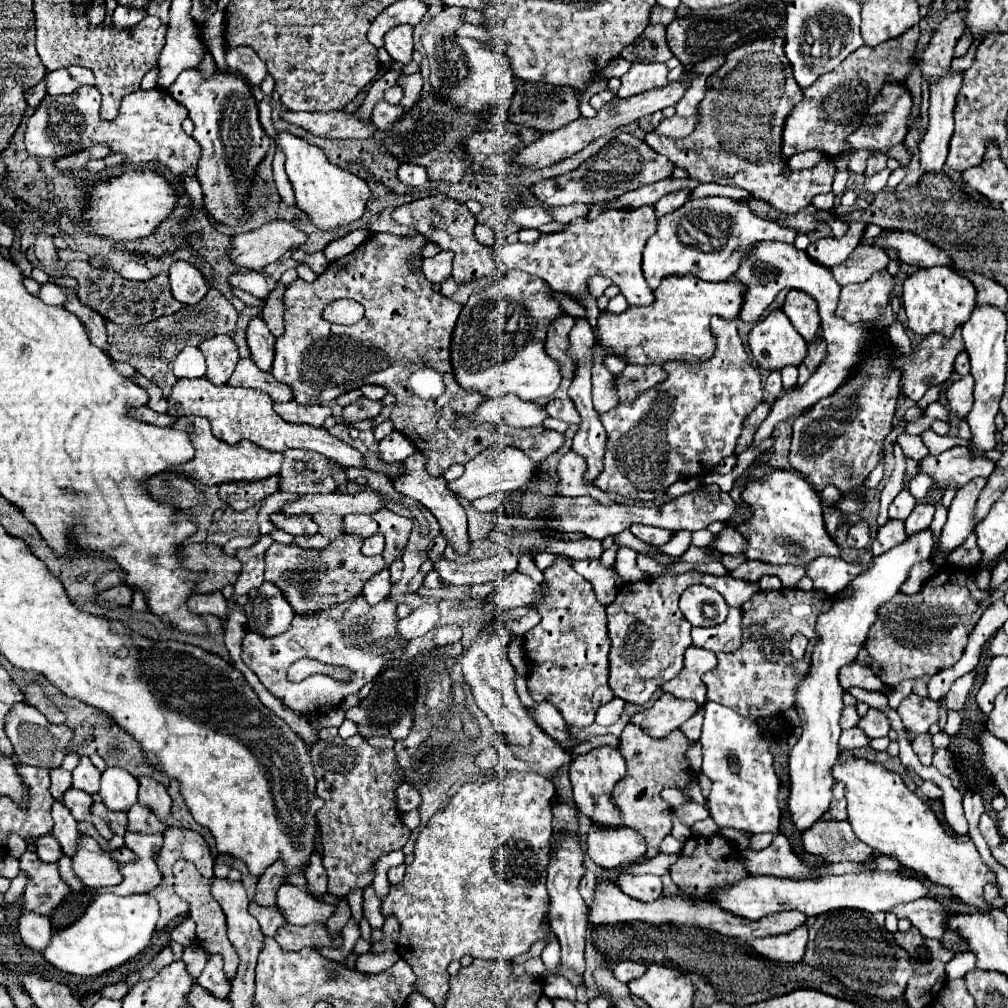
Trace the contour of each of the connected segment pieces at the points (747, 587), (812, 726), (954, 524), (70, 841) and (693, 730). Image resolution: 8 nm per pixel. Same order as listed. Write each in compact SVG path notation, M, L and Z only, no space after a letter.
M721 577L721 595L729 607L739 607L749 599L749 595L759 591L759 581L747 583L733 577Z
M925 529L913 537L909 537L901 547L893 547L893 551L887 551L885 555L873 557L873 567L865 573L861 573L857 579L849 583L849 589L853 595L837 595L833 597L833 607L823 613L817 621L817 633L819 641L813 651L811 659L811 675L807 675L795 695L797 713L801 717L803 735L797 741L797 745L791 749L789 755L789 823L797 833L803 833L813 827L815 821L819 821L825 811L829 811L829 803L833 799L833 785L835 777L831 775L831 769L839 757L839 717L843 709L843 687L839 685L837 673L841 667L855 661L861 645L867 639L869 627L873 625L873 619L877 619L877 607L885 603L891 595L895 595L901 587L901 583L907 579L909 569L915 563L921 563L931 557L931 529Z
M977 477L969 481L965 487L961 487L949 507L947 523L941 533L941 551L949 553L955 547L959 547L969 533L973 533L973 507L975 501L985 487L985 479Z
M55 801L53 803L53 811L51 811L53 819L55 819L55 827L53 827L53 837L59 841L63 853L67 857L73 857L79 845L79 831L77 831L77 821L73 819L73 815L69 813L69 809L61 803Z
M699 707L697 715L693 715L689 721L683 723L681 731L683 731L685 735L689 735L689 739L697 741L697 739L701 737L701 725L703 725L703 707Z

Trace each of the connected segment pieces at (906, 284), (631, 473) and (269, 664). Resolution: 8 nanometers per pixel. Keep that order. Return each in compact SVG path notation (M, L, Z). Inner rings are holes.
M929 267L911 273L903 281L903 307L909 331L917 335L939 333L951 337L953 331L969 319L975 307L975 295L977 295L975 287L949 267Z
M713 317L711 327L717 337L717 351L713 359L705 363L665 363L665 381L639 395L633 403L619 403L615 409L599 417L607 431L603 469L595 479L595 485L601 491L617 493L639 503L659 503L665 497L667 487L675 481L707 475L721 459L735 453L735 441L741 435L745 415L749 415L763 401L761 375L749 361L749 355L737 335L735 321Z
M365 597L349 599L349 603L341 603L325 611L325 615L317 615L317 619L305 619L295 615L293 627L279 635L277 639L261 639L251 631L243 639L241 659L245 665L259 677L259 681L289 709L309 715L309 713L327 713L337 707L347 695L359 691L365 683L369 683L389 659L397 659L403 653L405 639L397 635L397 603L391 597L385 597L375 607L369 607ZM299 659L317 659L333 667L345 667L351 671L351 679L341 683L329 675L313 673L305 677L301 683L291 683L287 679L287 669Z

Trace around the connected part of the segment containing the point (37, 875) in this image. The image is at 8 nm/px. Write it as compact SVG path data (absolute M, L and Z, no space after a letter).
M25 851L19 857L19 867L29 879L23 891L23 913L35 911L39 915L51 915L51 911L69 895L69 887L59 877L57 863L43 863L37 853Z

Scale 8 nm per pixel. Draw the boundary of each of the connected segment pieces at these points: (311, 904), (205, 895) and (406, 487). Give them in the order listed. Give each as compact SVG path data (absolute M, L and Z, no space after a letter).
M287 883L279 889L277 907L279 907L279 911L283 911L283 917L295 925L305 925L305 923L313 923L313 921L325 923L335 913L335 905L321 903L321 901L309 897L299 887L287 885Z
M179 860L173 866L173 875L175 875L175 891L179 897L183 897L189 905L191 905L191 911L189 911L189 917L197 923L197 937L195 937L195 945L201 947L205 953L209 955L221 955L223 957L223 971L225 971L225 977L231 981L237 973L237 967L239 967L239 959L237 959L237 953L233 951L233 945L229 943L227 939L227 931L225 931L225 913L221 911L221 905L213 899L211 895L211 883L209 879L205 879L195 865L189 861Z
M415 451L411 457L407 457L403 461L403 467L405 471L393 481L395 485L395 491L399 491L401 495L407 495L415 501L419 501L423 507L427 507L433 517L439 521L439 527L441 527L441 535L447 539L447 543L455 549L457 555L465 555L469 553L471 549L471 543L469 543L469 535L467 535L467 519L465 519L465 511L461 507L461 503L457 499L453 499L453 495L449 495L449 489L447 489L447 481L443 477L431 477L425 469L427 465L427 455L423 451Z

